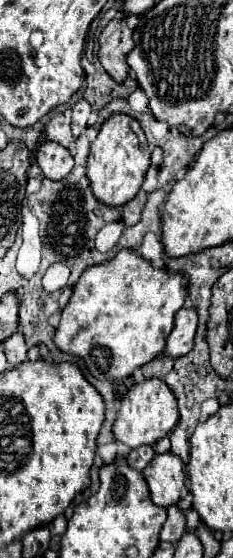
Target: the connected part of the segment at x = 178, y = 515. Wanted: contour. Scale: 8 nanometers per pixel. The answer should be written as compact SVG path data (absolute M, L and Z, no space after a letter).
M179 505L167 507L167 523L161 529L161 541L177 541L187 531L187 517Z

